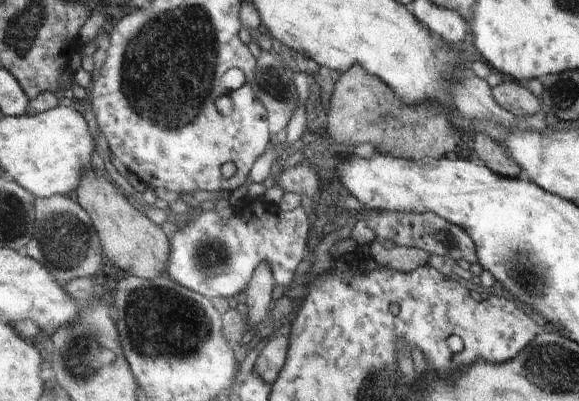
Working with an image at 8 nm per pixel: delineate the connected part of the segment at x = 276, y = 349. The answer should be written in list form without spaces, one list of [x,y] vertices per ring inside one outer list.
[[[285,332],[277,334],[274,339],[270,339],[264,345],[264,348],[256,357],[252,371],[262,378],[262,381],[270,385],[276,380],[282,365],[284,365],[289,345],[288,336]]]

